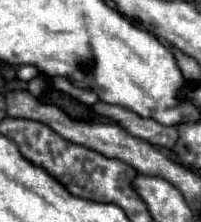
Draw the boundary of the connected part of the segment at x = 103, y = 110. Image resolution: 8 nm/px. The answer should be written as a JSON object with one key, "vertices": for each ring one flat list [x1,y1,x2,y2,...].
{"vertices":[[97,101,93,105,93,111,113,119,117,125,121,125,127,133,131,133,137,139,143,139,151,145,161,145,171,149,177,141,177,127,175,125,161,125,155,119,143,119,139,115,135,115,133,111,119,107,119,105,109,105,103,101]]}

